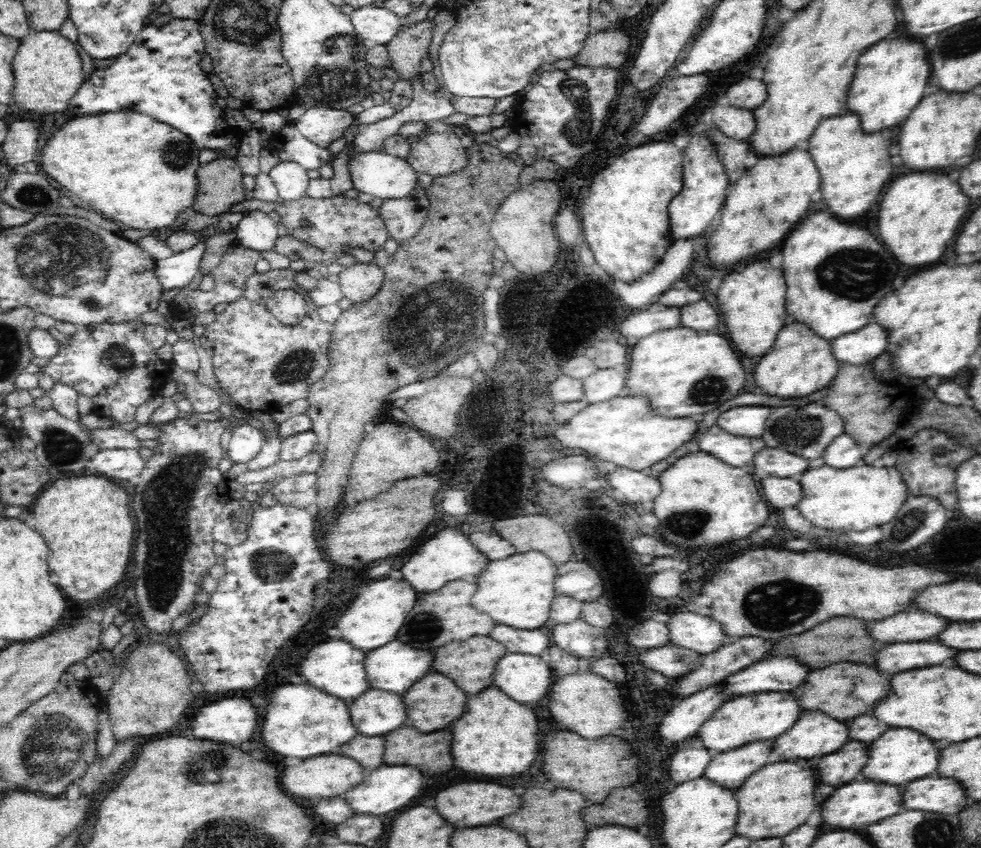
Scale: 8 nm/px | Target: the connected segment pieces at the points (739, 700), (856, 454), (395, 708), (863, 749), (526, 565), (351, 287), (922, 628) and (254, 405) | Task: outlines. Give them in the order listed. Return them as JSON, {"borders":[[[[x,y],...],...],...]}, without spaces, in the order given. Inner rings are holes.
{"borders":[[[[792,691],[757,692],[740,695],[726,701],[706,720],[695,736],[702,738],[703,746],[712,758],[717,754],[759,740],[774,740],[784,734],[803,713],[800,701]]],[[[840,434],[824,451],[825,464],[836,469],[846,469],[861,464],[867,450],[862,448],[852,435]]],[[[368,689],[358,698],[349,701],[348,710],[350,720],[357,734],[364,736],[383,736],[392,730],[400,728],[406,718],[406,703],[401,694],[391,693],[386,690]]],[[[848,742],[838,752],[828,754],[818,764],[818,774],[824,784],[842,786],[846,782],[856,780],[862,768],[868,764],[868,744],[864,742]]],[[[536,550],[492,561],[478,578],[478,590],[472,596],[472,604],[498,624],[522,630],[540,628],[547,623],[550,606],[556,596],[556,568],[558,565],[552,563],[546,554]]],[[[376,262],[344,267],[339,274],[342,294],[353,304],[371,300],[383,284],[385,270]]],[[[902,612],[878,622],[868,622],[868,633],[880,645],[902,642],[918,642],[918,640],[932,640],[936,634],[948,626],[946,618],[940,618],[930,612]]],[[[289,268],[250,274],[244,282],[243,296],[228,303],[198,337],[201,351],[212,358],[215,378],[221,388],[229,393],[240,409],[248,413],[254,410],[273,413],[294,400],[307,399],[312,384],[328,372],[328,346],[334,325],[320,319],[317,307],[308,294],[308,287],[302,288],[296,283],[296,274]],[[286,288],[303,294],[306,300],[306,316],[296,326],[280,323],[266,309],[268,298],[276,290]]]]}

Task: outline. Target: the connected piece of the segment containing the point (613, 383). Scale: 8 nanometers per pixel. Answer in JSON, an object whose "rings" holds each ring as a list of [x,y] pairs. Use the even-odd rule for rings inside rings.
{"rings":[[[596,370],[596,374],[588,376],[584,382],[584,394],[590,404],[606,402],[616,396],[622,397],[626,388],[626,372],[622,370]]]}

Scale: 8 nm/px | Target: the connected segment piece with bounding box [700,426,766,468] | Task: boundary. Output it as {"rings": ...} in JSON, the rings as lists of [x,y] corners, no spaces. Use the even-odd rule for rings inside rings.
{"rings":[[[712,426],[702,438],[700,438],[700,450],[710,452],[722,462],[728,462],[730,466],[744,466],[754,460],[754,456],[766,448],[766,441],[762,438],[740,438],[732,436],[718,426]]]}

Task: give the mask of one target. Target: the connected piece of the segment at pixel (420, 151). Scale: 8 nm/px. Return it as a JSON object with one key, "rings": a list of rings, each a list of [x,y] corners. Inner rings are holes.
{"rings":[[[451,129],[412,139],[406,161],[416,172],[434,177],[454,174],[468,166],[468,156],[461,139]]]}

